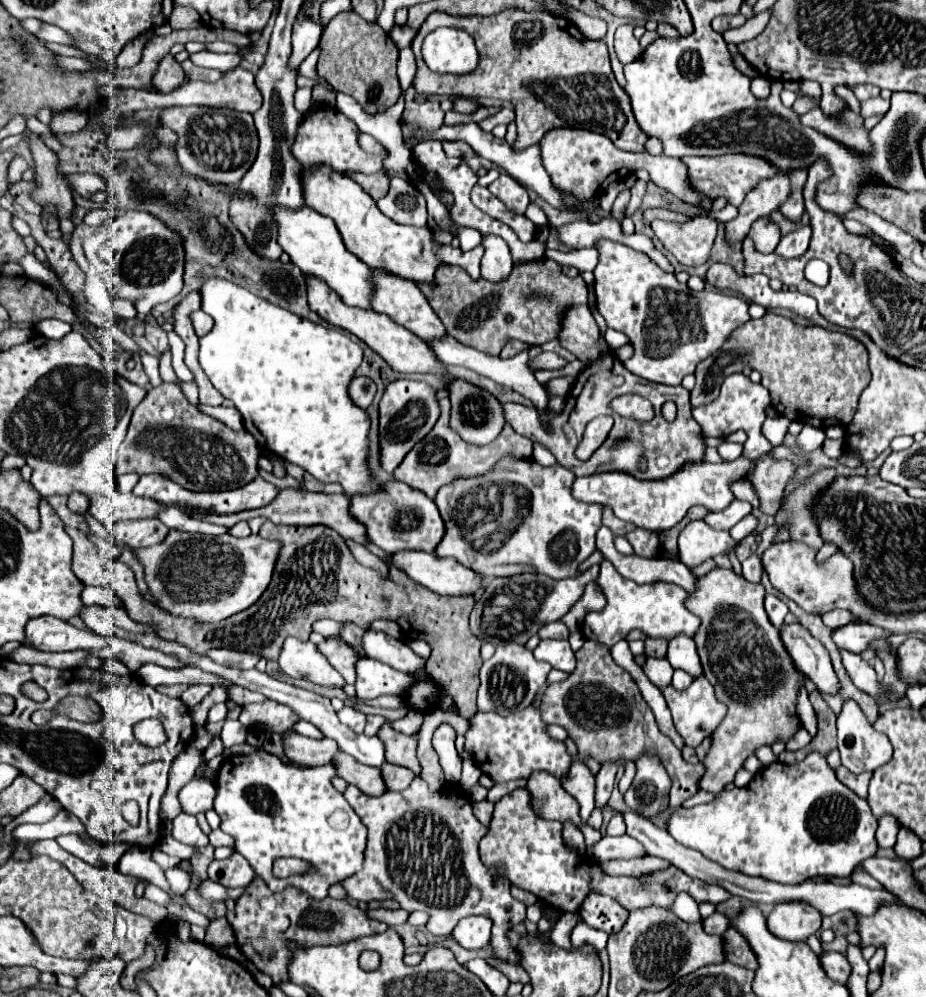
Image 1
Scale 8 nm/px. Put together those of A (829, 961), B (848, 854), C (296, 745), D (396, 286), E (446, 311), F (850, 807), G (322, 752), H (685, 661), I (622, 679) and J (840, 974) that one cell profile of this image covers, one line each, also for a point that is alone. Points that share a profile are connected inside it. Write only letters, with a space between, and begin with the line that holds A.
A J
B F
C G
D
E
H
I

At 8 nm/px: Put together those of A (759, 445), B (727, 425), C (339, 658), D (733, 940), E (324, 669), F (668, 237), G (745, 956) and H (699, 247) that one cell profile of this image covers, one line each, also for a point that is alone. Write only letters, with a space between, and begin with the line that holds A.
A B
C
D G
E
F H

